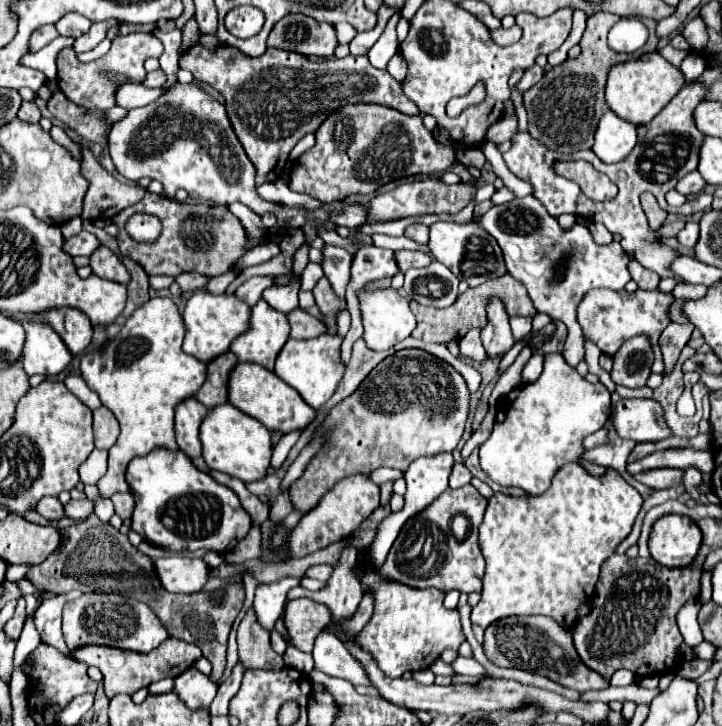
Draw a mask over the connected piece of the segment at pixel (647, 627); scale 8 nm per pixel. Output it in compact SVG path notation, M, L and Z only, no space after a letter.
M616 553L614 557L608 557L602 563L602 571L594 587L592 611L586 617L578 619L572 627L574 645L582 661L590 665L590 669L602 673L602 677L606 679L610 679L612 673L622 667L634 671L638 677L674 671L678 667L676 649L682 643L682 635L676 625L676 613L688 599L700 595L700 577L702 577L704 559L706 553L698 553L688 567L668 569L664 565L658 565L654 559L642 559L642 557L630 559L626 555L616 555Z

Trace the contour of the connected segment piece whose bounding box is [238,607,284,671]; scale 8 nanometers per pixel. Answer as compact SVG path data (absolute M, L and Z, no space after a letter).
M252 607L246 611L246 615L240 623L238 645L240 645L240 649L244 649L244 651L240 651L240 657L248 669L274 671L274 669L284 667L282 655L274 653L274 649L270 647L270 631L266 631L258 623Z

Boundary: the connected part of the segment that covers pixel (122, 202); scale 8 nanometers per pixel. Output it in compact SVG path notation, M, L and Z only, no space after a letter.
M80 145L82 173L90 181L90 189L84 199L82 219L112 219L118 211L138 203L146 189L140 185L126 185L114 179L96 157L88 157L88 147Z

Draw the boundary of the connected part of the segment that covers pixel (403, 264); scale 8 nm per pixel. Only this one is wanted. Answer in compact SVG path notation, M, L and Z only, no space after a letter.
M396 251L394 259L400 271L408 271L410 267L426 267L432 263L432 257L424 251Z

